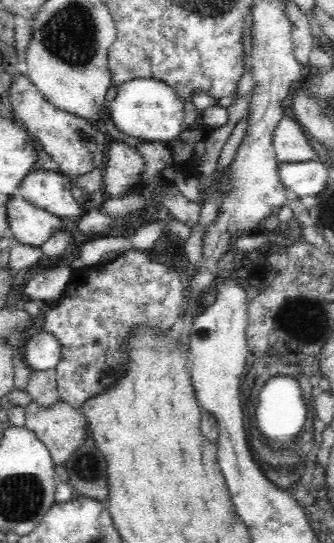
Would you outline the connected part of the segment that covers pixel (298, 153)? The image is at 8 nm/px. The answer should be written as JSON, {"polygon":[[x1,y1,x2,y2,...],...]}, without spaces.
{"polygon":[[288,116,280,119,278,127,274,129,272,145,279,164,305,163,317,158,304,136,303,127]]}

